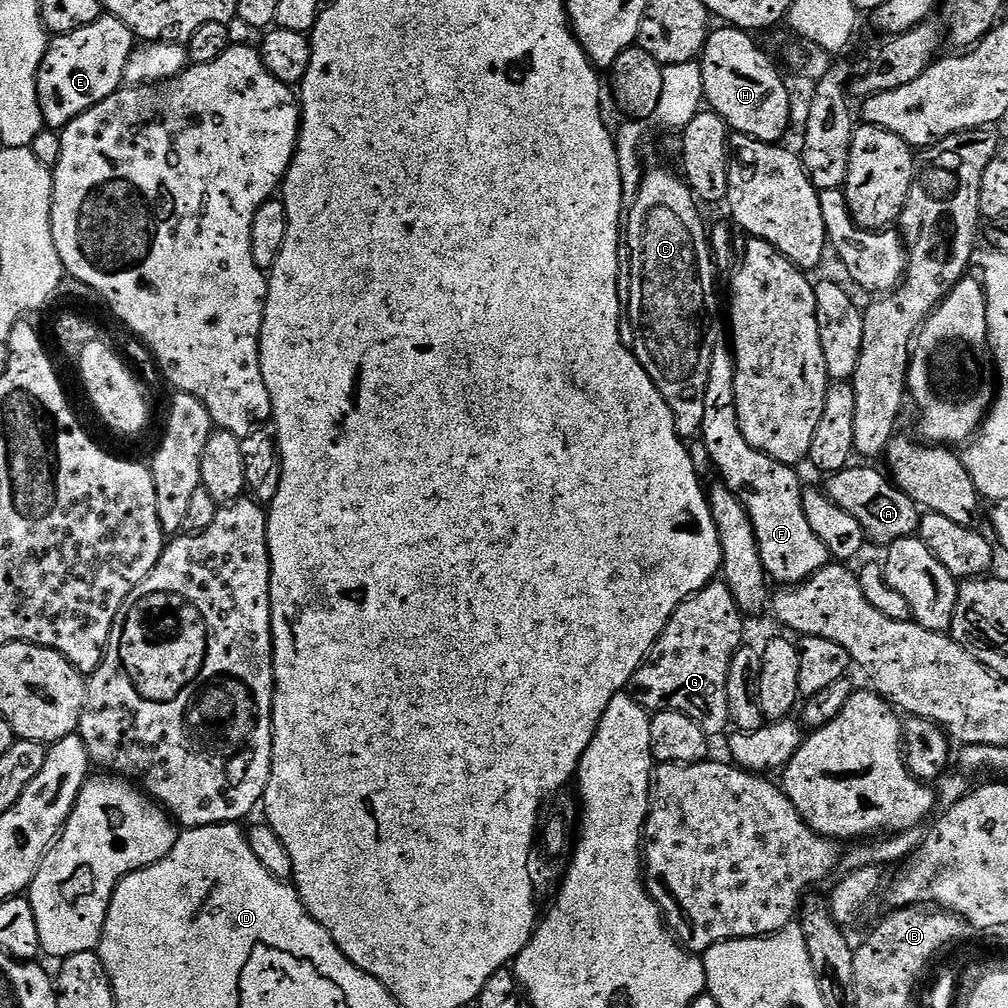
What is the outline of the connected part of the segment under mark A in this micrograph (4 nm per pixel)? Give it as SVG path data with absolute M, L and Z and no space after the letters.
M849 466L840 472L833 472L827 477L826 491L830 499L846 514L858 518L865 537L881 546L887 546L905 540L908 536L916 536L919 526L921 509L905 492L897 488L895 483L883 471L876 468L856 468Z

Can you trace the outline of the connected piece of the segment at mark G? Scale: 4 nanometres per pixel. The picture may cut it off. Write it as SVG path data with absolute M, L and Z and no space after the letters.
M717 578L696 592L688 600L683 600L672 616L672 621L662 630L655 646L648 651L648 658L632 676L631 695L649 713L677 712L686 714L700 727L705 736L715 738L730 728L730 710L727 704L727 675L730 674L731 660L741 648L744 639L744 624L740 607L734 602L732 591L723 579Z

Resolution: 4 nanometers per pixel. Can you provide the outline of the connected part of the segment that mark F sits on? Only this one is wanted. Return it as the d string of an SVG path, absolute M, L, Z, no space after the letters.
M718 342L712 351L710 378L706 382L706 406L702 414L700 436L704 440L704 448L710 459L716 463L720 471L719 479L735 496L744 503L745 510L750 514L750 522L754 526L754 534L758 538L758 550L764 563L764 571L780 586L799 586L823 568L828 567L830 557L826 546L810 530L810 522L806 522L804 513L804 492L800 488L800 480L796 477L797 469L791 464L783 464L760 452L742 434L738 426L738 406L734 398L734 378L736 377L736 359L732 356L731 347L727 343Z

